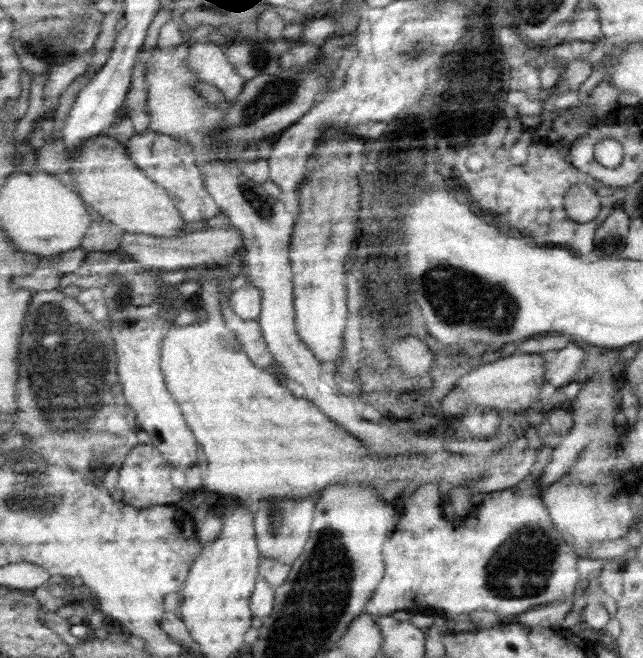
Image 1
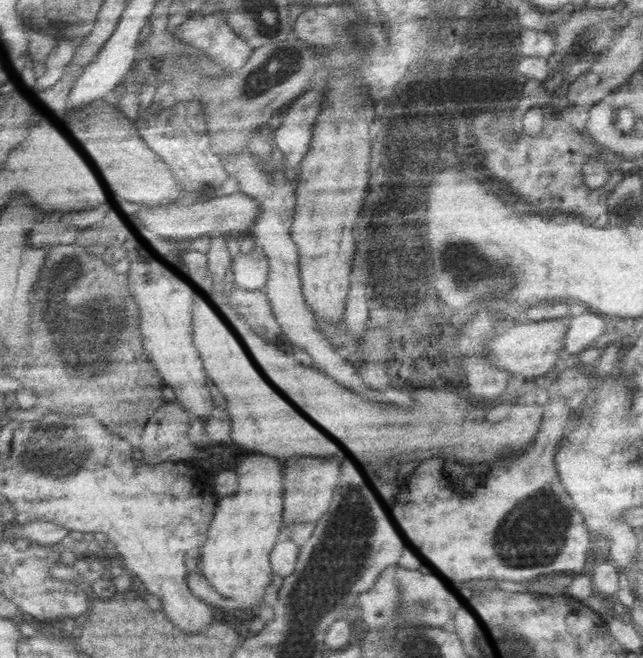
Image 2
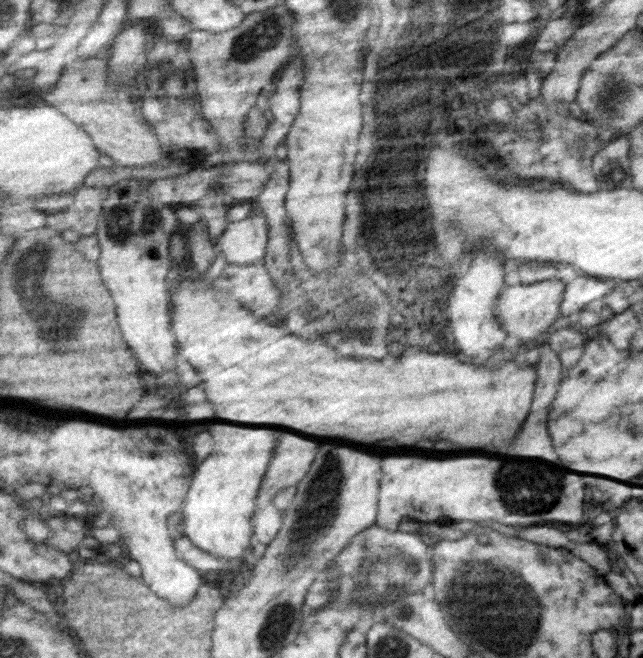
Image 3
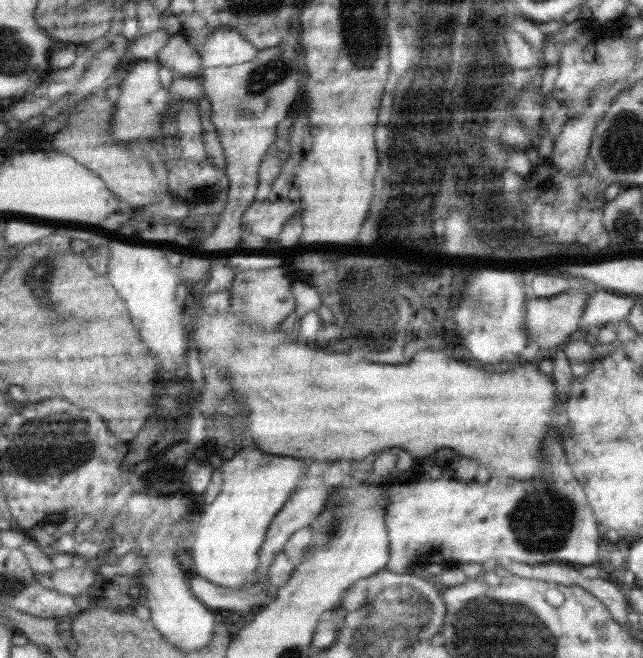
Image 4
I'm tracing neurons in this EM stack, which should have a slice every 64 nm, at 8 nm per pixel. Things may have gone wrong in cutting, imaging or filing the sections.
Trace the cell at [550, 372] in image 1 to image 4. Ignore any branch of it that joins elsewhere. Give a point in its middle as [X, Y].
[601, 307]

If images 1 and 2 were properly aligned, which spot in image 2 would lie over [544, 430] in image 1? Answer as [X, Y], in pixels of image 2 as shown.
[555, 398]

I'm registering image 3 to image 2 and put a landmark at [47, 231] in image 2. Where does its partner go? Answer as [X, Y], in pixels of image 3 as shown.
[25, 213]

